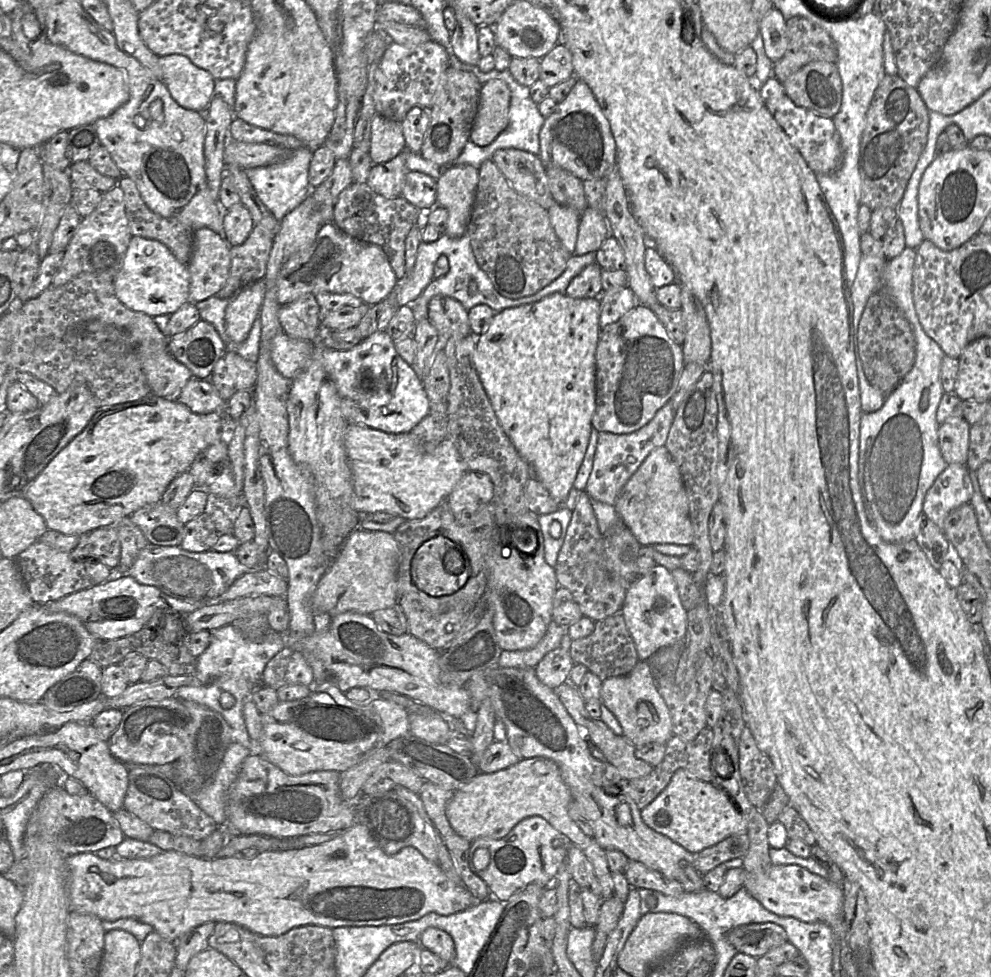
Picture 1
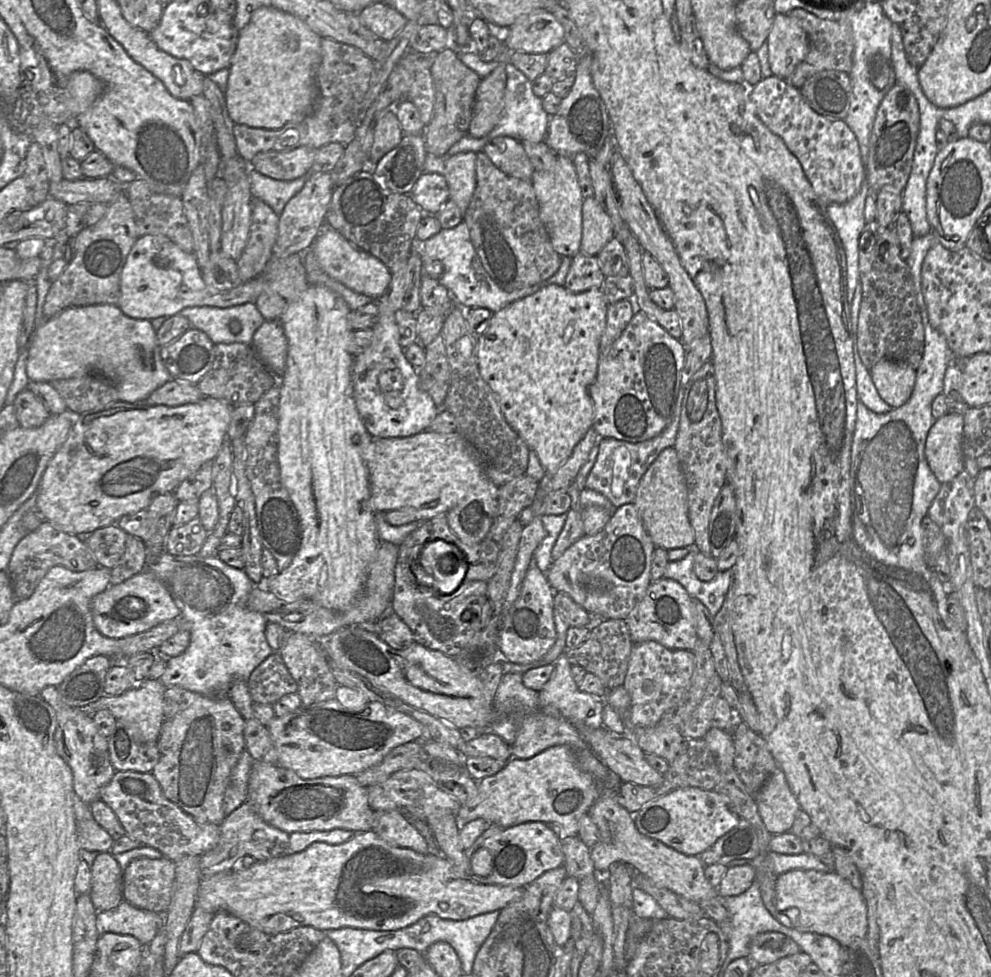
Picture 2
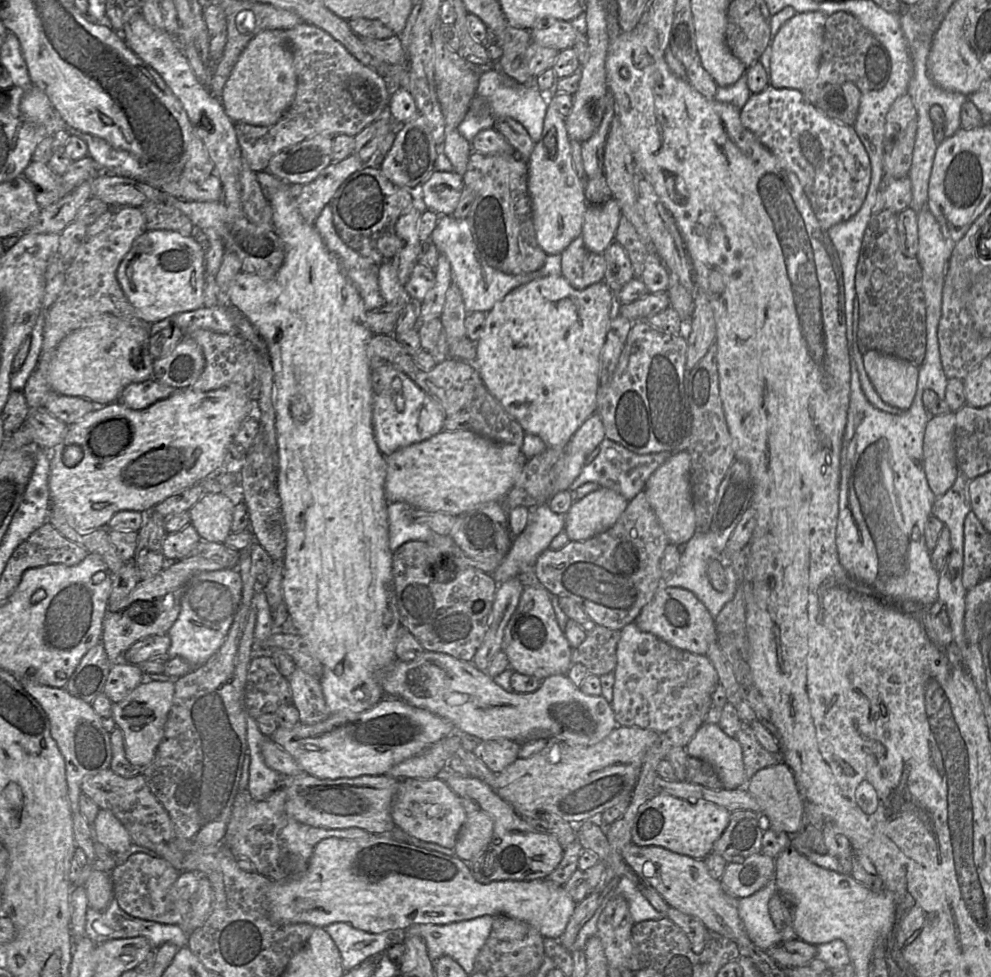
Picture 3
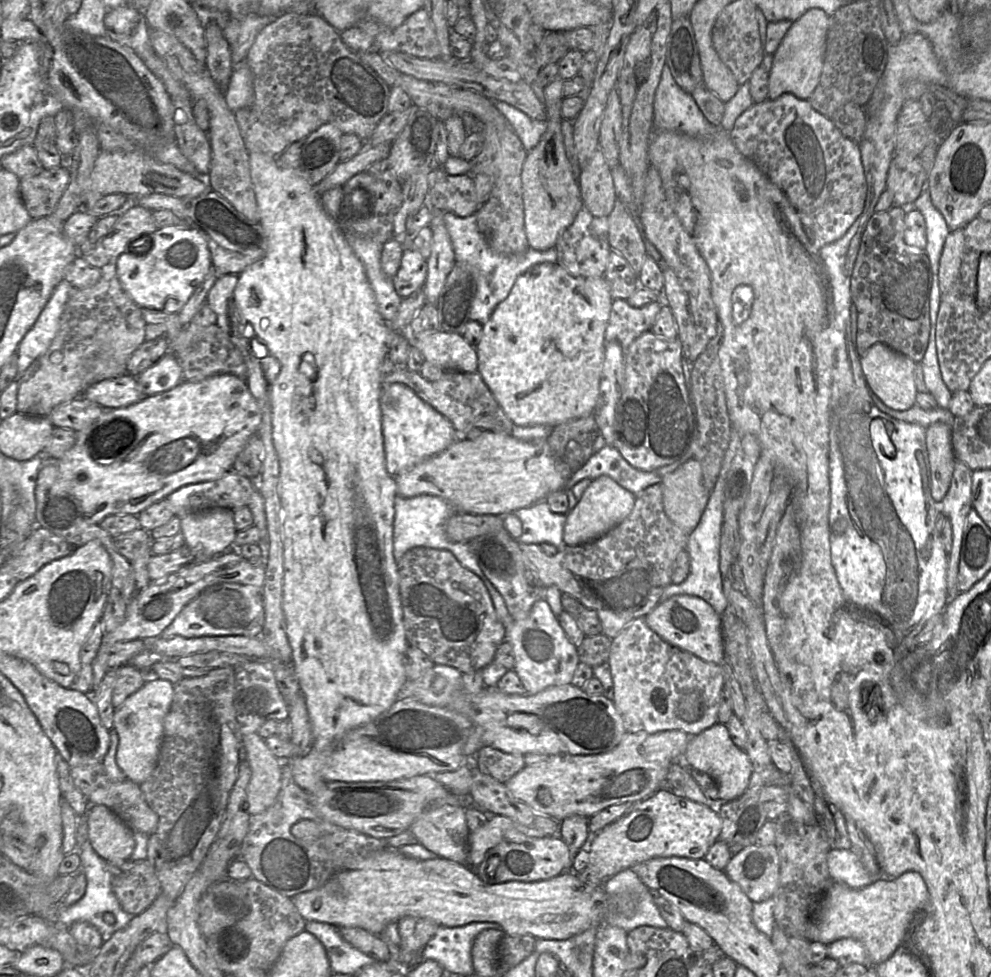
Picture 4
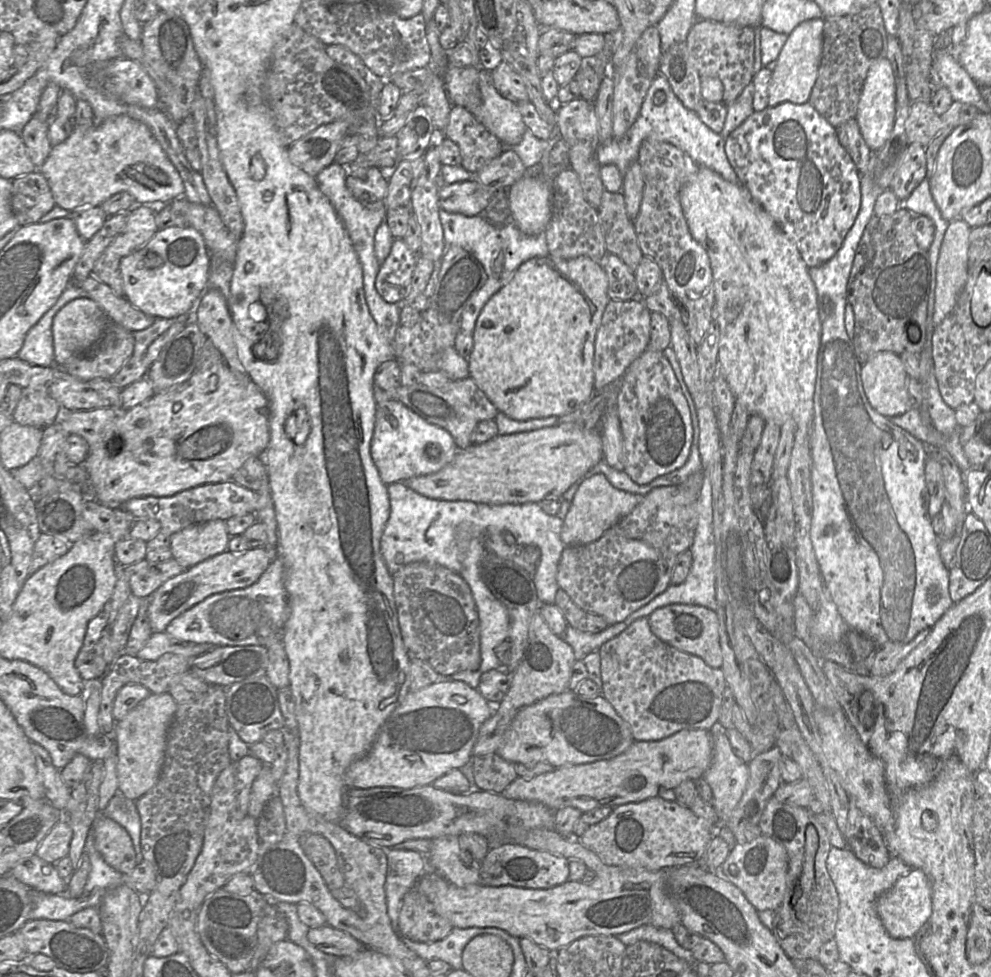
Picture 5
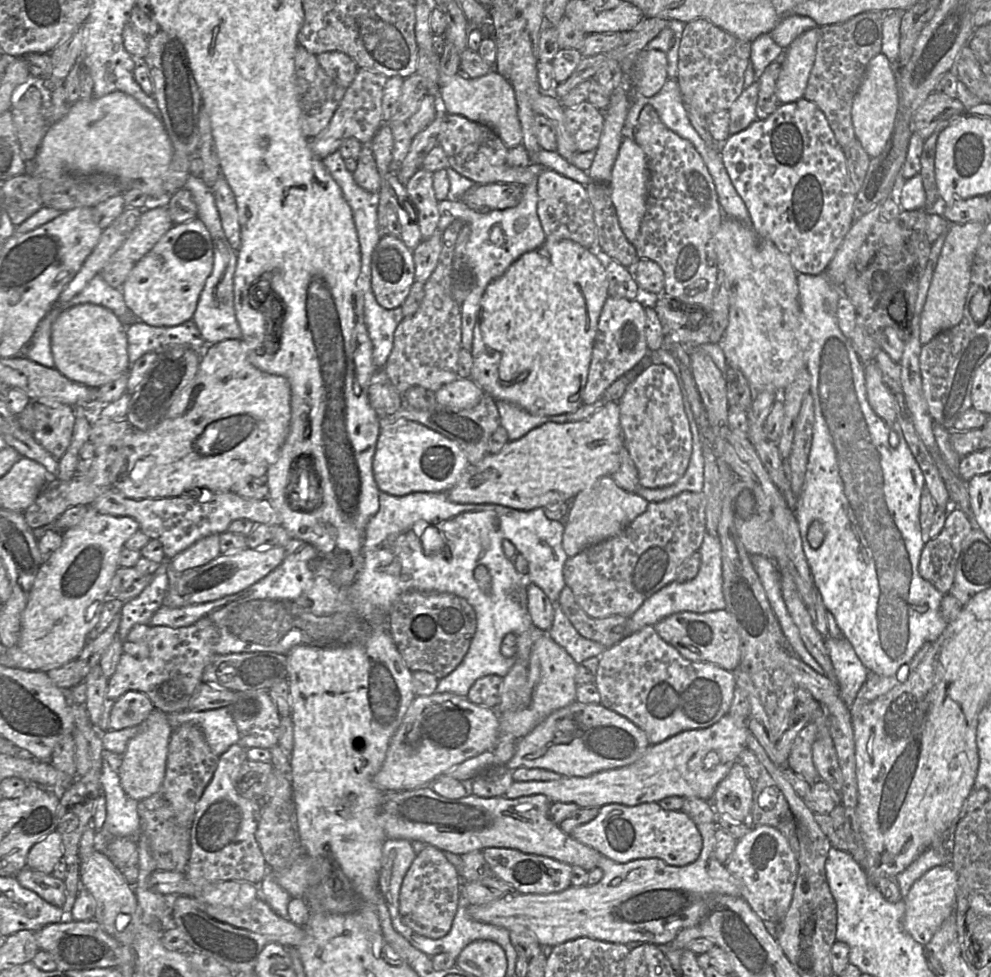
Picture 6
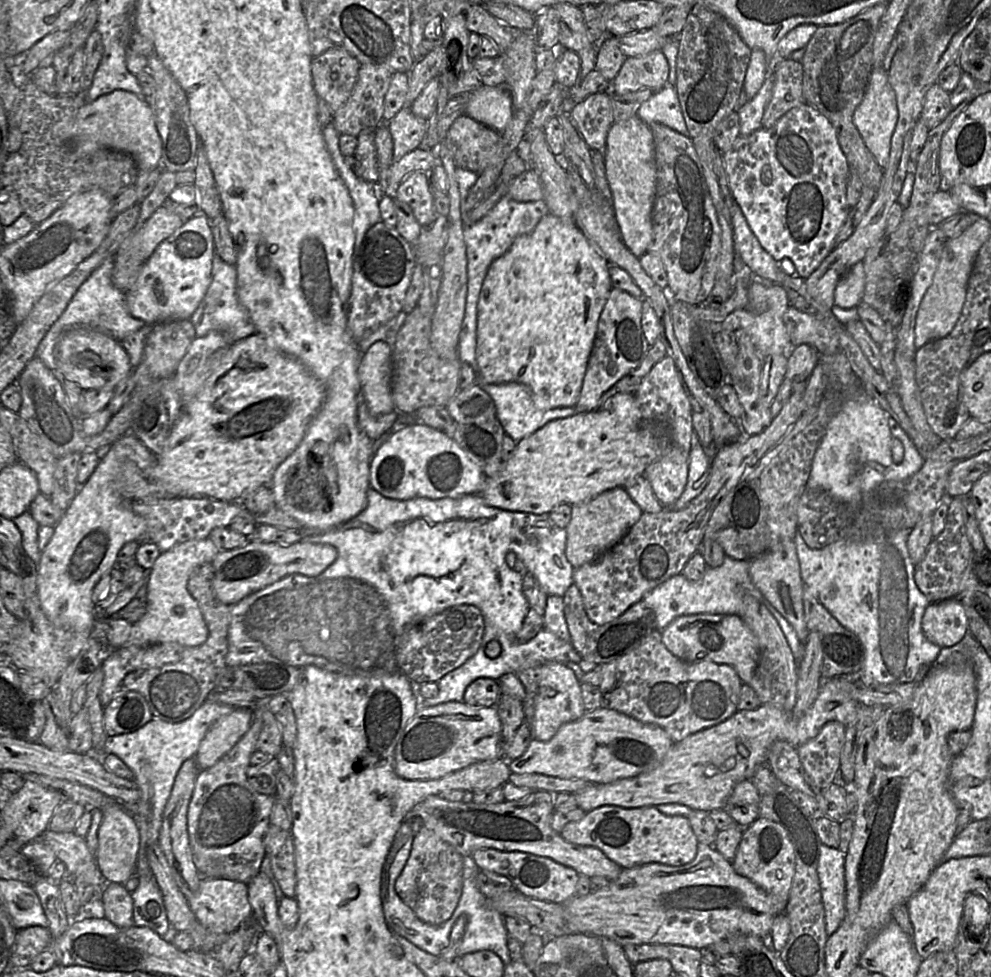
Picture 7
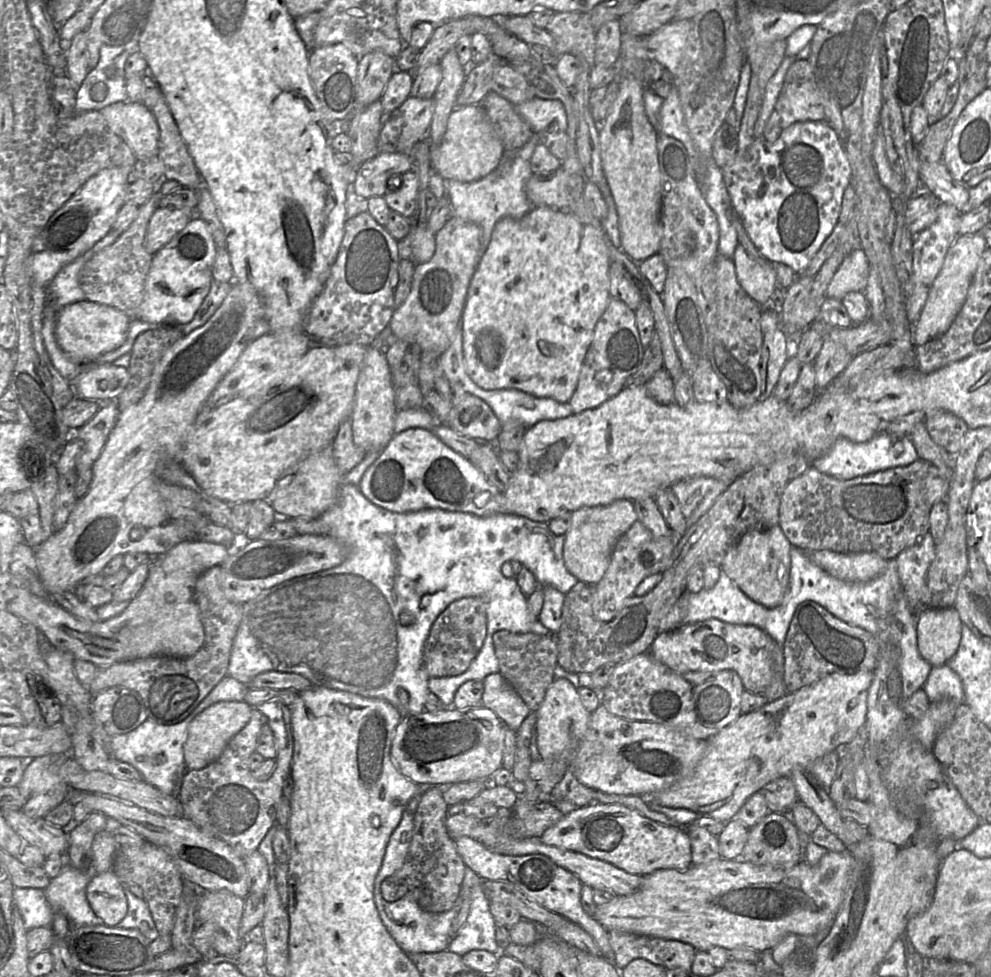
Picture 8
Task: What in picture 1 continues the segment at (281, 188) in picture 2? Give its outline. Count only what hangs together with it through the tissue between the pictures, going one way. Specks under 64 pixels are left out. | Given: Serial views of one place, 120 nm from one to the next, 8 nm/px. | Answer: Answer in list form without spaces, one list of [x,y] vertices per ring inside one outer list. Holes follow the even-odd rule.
[[[302,147],[292,150],[289,158],[284,162],[245,169],[258,198],[278,221],[281,221],[310,194],[308,170],[312,154],[312,149]]]

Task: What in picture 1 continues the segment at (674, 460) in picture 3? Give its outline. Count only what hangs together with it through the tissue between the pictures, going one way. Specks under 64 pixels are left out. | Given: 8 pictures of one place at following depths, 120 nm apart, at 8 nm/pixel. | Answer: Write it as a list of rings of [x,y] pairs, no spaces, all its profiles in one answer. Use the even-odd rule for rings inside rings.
[[[665,446],[656,448],[648,455],[623,487],[614,507],[641,546],[693,546],[694,531],[689,517],[687,493],[680,470]]]

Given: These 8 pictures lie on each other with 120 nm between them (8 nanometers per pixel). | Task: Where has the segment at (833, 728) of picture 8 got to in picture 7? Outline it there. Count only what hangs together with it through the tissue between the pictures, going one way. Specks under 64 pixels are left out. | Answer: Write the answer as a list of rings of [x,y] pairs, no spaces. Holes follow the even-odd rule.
[[[834,677],[822,683],[812,706],[801,718],[794,718],[771,704],[754,710],[736,711],[725,721],[674,742],[663,760],[652,770],[612,783],[593,784],[575,793],[577,805],[585,812],[604,805],[639,808],[678,803],[692,810],[723,810],[737,783],[750,780],[759,766],[766,765],[770,745],[782,740],[797,748],[815,737],[829,721],[851,723],[860,703],[852,696],[855,678]]]

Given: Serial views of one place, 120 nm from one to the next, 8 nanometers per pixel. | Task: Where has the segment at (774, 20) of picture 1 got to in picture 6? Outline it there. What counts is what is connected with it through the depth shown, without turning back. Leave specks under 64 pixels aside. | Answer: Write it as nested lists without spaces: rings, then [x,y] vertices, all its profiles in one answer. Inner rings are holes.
[[[819,26],[802,33],[784,50],[784,62],[776,83],[780,104],[803,98],[815,62],[818,39]]]

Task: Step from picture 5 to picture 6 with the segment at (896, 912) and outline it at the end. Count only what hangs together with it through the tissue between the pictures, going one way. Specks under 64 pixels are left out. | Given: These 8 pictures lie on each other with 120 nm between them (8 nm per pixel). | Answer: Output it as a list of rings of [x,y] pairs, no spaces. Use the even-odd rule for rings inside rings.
[[[950,864],[931,868],[917,879],[905,899],[904,928],[920,945],[926,945],[942,923],[955,914],[957,901],[957,874]]]

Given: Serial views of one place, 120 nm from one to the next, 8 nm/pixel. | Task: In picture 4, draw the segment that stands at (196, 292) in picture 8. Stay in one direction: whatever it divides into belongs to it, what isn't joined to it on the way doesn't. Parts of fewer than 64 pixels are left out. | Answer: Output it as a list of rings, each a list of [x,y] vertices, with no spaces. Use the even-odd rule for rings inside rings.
[[[166,226],[157,229],[149,236],[152,246],[144,256],[136,257],[125,252],[119,255],[116,262],[118,280],[125,293],[140,308],[178,313],[211,269],[211,257],[207,241],[200,231],[190,227]]]

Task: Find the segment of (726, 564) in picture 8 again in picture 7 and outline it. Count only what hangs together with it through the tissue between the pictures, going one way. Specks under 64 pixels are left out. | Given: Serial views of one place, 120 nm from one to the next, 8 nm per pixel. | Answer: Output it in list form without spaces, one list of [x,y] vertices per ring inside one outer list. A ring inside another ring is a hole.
[[[794,540],[782,541],[749,562],[749,575],[753,585],[792,625],[798,638],[805,642],[809,636],[809,630],[804,618],[803,581]]]

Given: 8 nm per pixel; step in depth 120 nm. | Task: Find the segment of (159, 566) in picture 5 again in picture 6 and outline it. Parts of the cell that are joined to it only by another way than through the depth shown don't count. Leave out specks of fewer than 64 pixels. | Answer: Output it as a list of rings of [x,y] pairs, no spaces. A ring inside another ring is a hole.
[[[118,567],[108,590],[107,600],[127,602],[138,596],[152,581],[153,574],[144,575],[134,567]]]

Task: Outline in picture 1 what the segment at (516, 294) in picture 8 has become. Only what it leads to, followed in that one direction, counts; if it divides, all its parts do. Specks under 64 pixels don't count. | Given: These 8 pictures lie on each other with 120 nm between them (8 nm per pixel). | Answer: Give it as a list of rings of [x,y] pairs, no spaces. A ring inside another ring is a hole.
[[[553,293],[537,302],[504,309],[495,314],[489,328],[477,337],[474,363],[479,379],[490,400],[497,419],[520,456],[534,468],[537,479],[550,495],[564,506],[582,464],[592,430],[596,409],[596,349],[600,336],[601,304],[598,298],[572,298],[566,293]]]

